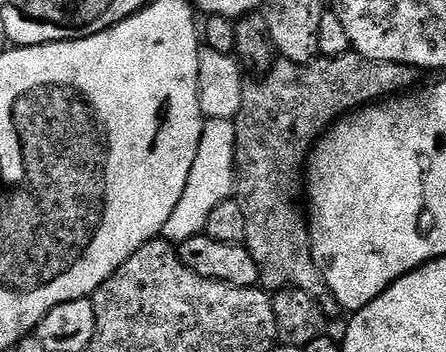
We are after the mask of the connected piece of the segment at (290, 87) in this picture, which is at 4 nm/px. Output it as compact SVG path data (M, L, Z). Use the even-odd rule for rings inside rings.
M355 53L325 59L317 57L310 63L291 63L277 58L272 70L256 83L249 82L242 93L242 109L238 109L236 125L236 186L234 197L242 205L246 216L246 237L243 246L248 248L254 265L258 265L259 286L269 293L282 289L302 289L310 297L320 300L325 316L338 311L336 299L328 290L328 282L312 256L312 232L306 214L306 164L317 141L337 119L359 109L411 92L422 78L421 72L401 63L375 63Z

